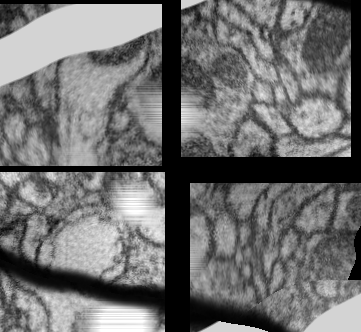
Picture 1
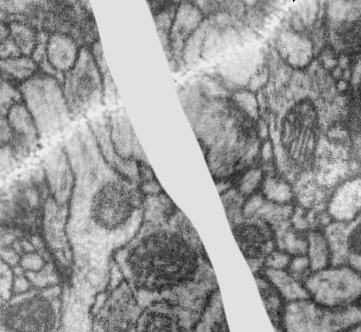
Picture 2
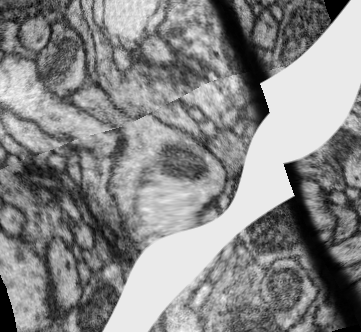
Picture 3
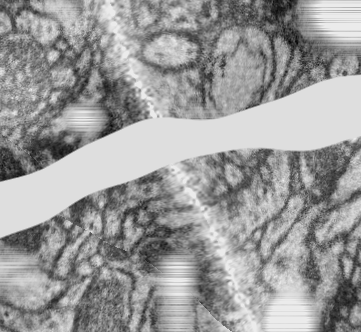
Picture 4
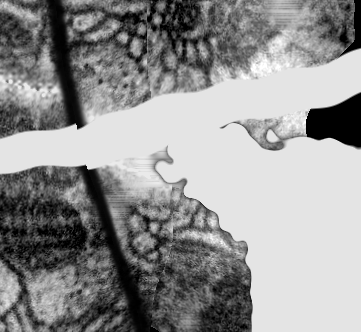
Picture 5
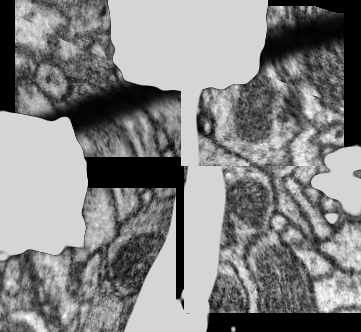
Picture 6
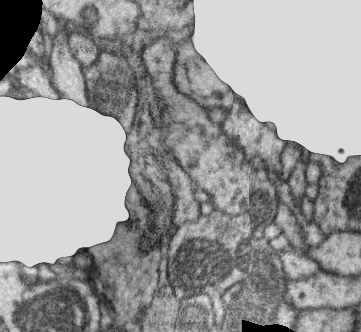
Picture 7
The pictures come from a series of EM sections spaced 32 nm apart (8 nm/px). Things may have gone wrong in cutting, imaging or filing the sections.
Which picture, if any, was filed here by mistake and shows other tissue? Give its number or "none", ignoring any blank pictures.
5

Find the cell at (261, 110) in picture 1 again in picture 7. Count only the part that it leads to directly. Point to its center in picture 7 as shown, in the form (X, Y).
(297, 266)

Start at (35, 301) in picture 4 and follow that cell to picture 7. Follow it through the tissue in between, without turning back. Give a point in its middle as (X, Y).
(349, 255)

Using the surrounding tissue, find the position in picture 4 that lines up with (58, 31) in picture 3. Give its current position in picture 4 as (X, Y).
(318, 71)

